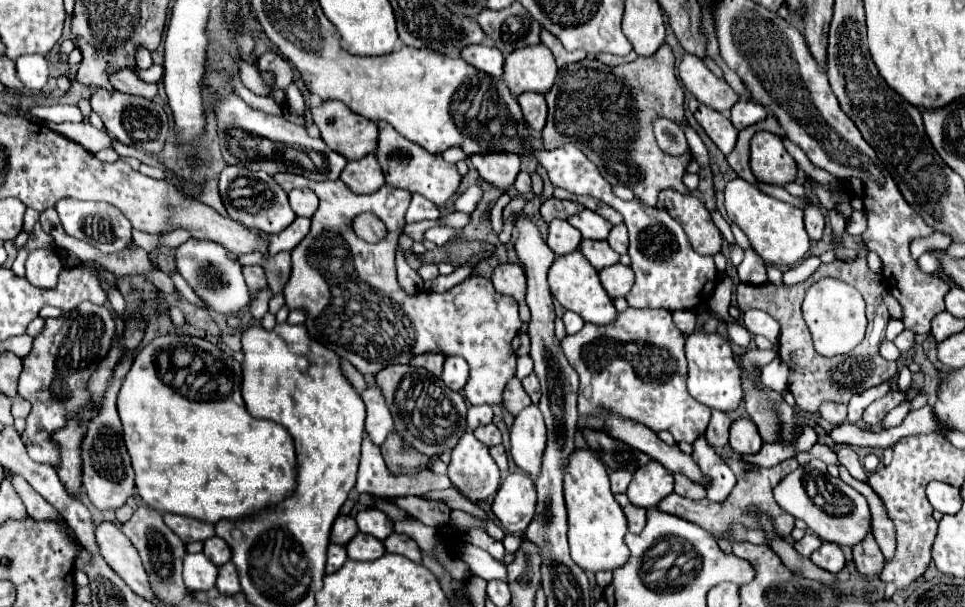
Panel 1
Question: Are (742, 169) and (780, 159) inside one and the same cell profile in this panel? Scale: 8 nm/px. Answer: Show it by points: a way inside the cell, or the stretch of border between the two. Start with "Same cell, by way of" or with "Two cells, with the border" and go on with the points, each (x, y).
Two cells, with the border (760, 182), (757, 179), (757, 177), (753, 175), (752, 169), (750, 168), (750, 142), (753, 138), (753, 135), (757, 133), (757, 131), (773, 131)

